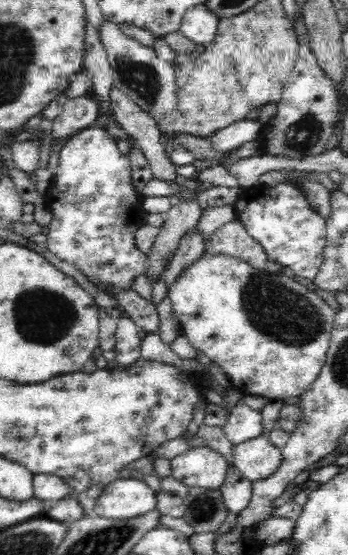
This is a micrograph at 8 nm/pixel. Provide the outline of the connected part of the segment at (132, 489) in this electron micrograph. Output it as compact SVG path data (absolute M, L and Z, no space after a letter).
M120 478L102 489L94 514L110 520L142 516L156 508L157 493L144 481Z

